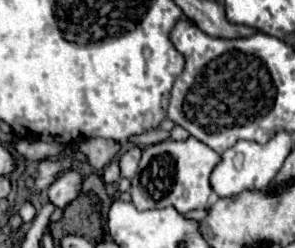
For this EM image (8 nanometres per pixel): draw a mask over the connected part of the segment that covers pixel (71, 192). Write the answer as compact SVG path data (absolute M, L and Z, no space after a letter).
M68 171L68 173L62 173L50 187L48 187L48 199L64 209L70 201L74 201L78 197L82 189L82 177L76 173L76 171Z

